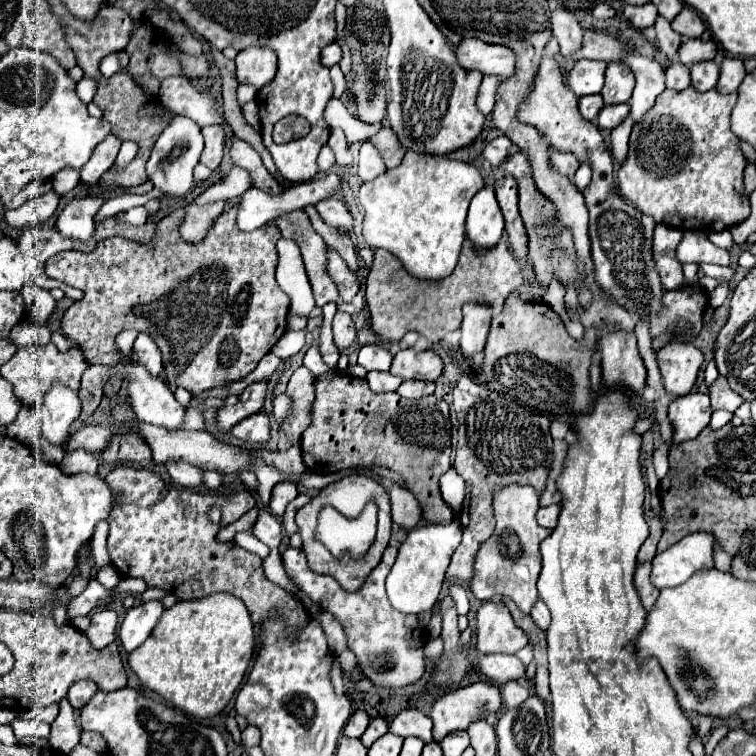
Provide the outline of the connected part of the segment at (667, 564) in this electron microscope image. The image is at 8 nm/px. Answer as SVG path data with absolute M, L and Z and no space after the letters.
M706 532L688 534L662 554L654 556L650 582L658 590L662 590L686 582L698 570L712 568L714 566L712 546L714 546L712 534Z

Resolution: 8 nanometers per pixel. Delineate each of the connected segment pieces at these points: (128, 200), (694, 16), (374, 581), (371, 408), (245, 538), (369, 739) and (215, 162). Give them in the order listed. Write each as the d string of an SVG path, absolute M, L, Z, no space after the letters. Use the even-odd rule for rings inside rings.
M153 188L152 191L143 195L120 194L120 196L108 198L108 200L102 204L100 212L94 216L94 222L98 224L100 220L104 220L104 218L108 218L108 216L114 216L114 214L118 214L118 212L122 212L122 210L130 210L130 208L134 208L134 206L146 204L148 200L160 199L162 197L162 192L157 188Z
M684 6L680 14L674 18L672 28L682 36L682 38L700 38L706 30L706 24L698 16L698 12L690 6Z
M388 544L384 550L382 562L374 568L374 572L368 576L364 586L358 592L346 592L332 576L320 576L310 570L306 554L302 550L288 548L282 552L282 562L294 584L304 590L322 610L330 612L344 628L348 638L348 648L356 654L360 670L378 686L386 688L402 688L408 684L414 684L424 674L424 652L420 640L416 640L414 632L418 628L418 618L414 614L402 614L396 612L384 590L386 574L390 572L394 560L396 560L398 548L394 544ZM380 656L386 656L388 662L382 662L376 666L376 660Z
M334 374L334 376L318 376L314 382L314 402L310 408L312 422L302 434L302 458L310 472L316 474L328 474L338 472L344 468L356 468L356 466L382 466L388 470L398 472L406 488L416 496L424 510L424 520L434 524L448 524L452 522L454 514L448 508L448 504L440 496L440 478L450 470L450 416L448 416L448 404L444 400L438 400L434 394L420 398L420 400L406 400L398 396L396 392L386 394L374 394L368 388L366 380L352 378L346 374Z
M243 531L237 533L234 537L236 544L241 545L242 548L258 554L260 558L266 558L270 552L269 548L260 542L251 531Z
M374 718L372 722L370 722L370 726L366 728L366 732L362 734L362 744L366 744L366 748L370 748L382 734L386 734L388 732L388 724L386 724L386 720L382 720L382 718Z
M206 126L202 128L202 136L204 136L204 152L202 152L200 162L208 166L210 170L216 170L224 154L226 130L222 126Z

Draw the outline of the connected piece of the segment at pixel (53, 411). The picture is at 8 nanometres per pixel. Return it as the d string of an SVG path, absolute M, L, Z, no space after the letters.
M54 384L44 398L40 408L42 412L42 430L48 442L62 446L70 436L70 424L80 416L82 402L74 390L62 384Z

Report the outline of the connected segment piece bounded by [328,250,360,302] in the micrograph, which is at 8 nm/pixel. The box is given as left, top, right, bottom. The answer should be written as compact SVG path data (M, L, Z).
M330 250L328 256L328 264L330 264L330 278L334 280L334 284L338 286L340 292L340 300L342 302L352 302L352 298L358 294L360 290L360 282L358 276L348 270L346 262L340 258L340 254L336 250Z

